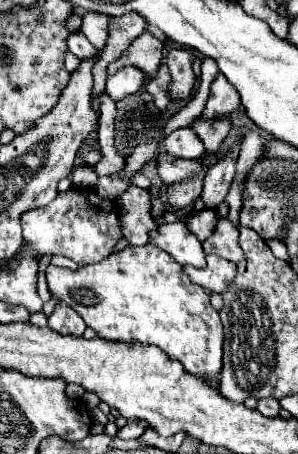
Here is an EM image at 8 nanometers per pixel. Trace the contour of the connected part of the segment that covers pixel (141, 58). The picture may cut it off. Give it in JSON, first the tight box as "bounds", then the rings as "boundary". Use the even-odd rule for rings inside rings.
{"bounds":[107,31,163,77],"boundary":[[[149,31],[141,33],[131,45],[129,49],[107,67],[107,73],[113,75],[117,69],[127,67],[127,65],[135,65],[139,69],[143,69],[149,77],[157,73],[159,69],[159,61],[161,61],[161,51],[163,51],[163,43]]]}

